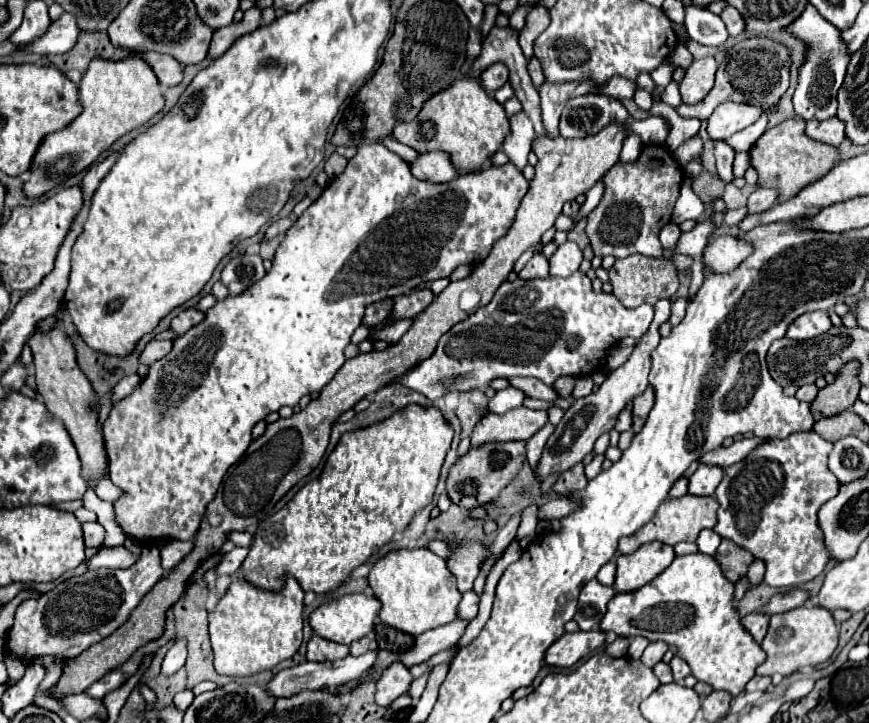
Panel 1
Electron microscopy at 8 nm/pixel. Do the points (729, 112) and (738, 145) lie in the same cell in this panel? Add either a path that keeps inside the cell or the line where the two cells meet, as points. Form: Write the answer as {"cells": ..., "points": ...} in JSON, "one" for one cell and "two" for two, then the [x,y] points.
{"cells":"two","points":[[724,140],[756,123],[764,112]]}

